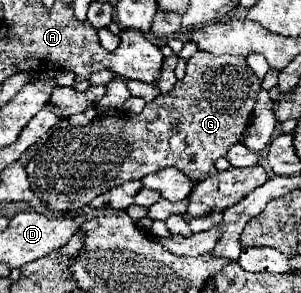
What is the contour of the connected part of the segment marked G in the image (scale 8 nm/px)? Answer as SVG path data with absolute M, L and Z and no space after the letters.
M198 50L186 62L186 76L174 90L158 96L136 116L98 116L90 126L62 126L28 162L30 188L50 210L78 210L98 194L128 180L174 166L190 180L202 180L214 162L242 140L248 118L256 106L260 80L244 56L210 54Z

